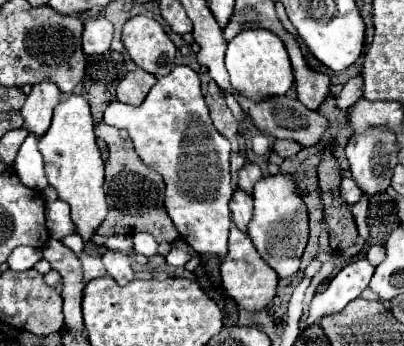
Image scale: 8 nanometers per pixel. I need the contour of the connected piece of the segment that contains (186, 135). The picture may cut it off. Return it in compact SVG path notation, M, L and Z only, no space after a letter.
M174 66L170 74L162 76L150 88L140 106L132 108L114 100L104 112L104 122L126 128L142 162L162 174L166 182L164 206L180 238L200 256L224 258L228 254L228 230L232 226L228 202L234 192L228 168L230 142L214 128L208 116L198 74L188 66Z

